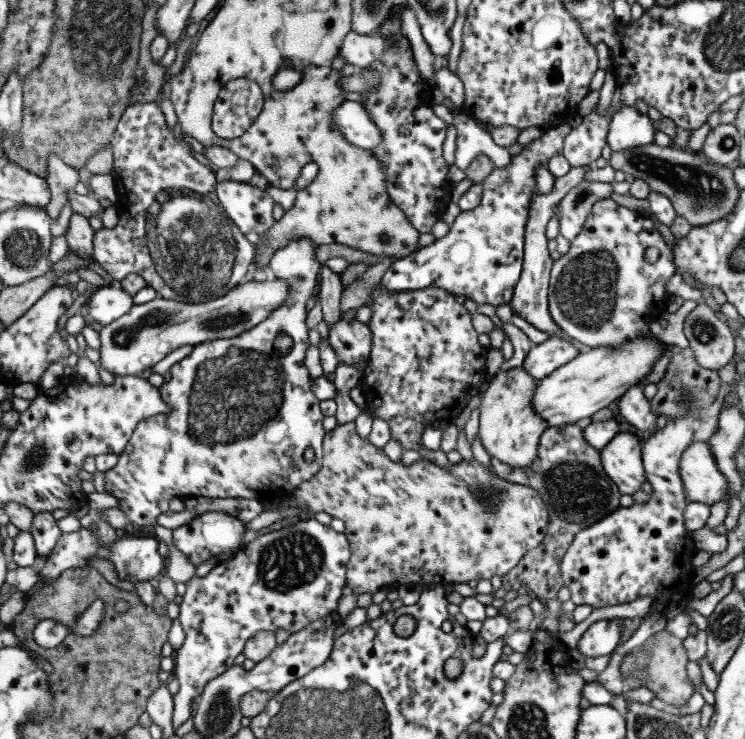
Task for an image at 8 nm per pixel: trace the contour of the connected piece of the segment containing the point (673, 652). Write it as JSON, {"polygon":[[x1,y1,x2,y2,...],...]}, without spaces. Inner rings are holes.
{"polygon":[[662,630,656,632,644,644,640,645,646,651,646,655,650,655,647,681,644,683,644,687,652,690,656,698,660,698,676,708,686,706,686,702,695,692,695,686,686,670,689,658,682,641,669,631]]}

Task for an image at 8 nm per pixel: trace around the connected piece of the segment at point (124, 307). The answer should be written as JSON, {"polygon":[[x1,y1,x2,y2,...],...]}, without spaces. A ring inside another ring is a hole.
{"polygon":[[119,285,100,287,94,292,88,302,88,319,92,320,96,327,107,326,124,317,135,303,133,296,122,290]]}

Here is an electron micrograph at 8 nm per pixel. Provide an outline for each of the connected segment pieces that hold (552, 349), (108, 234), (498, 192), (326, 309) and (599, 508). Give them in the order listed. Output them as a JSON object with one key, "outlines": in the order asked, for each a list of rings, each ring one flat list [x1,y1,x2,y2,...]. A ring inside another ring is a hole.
{"outlines":[[[550,337,546,342,534,345,521,366,534,380,542,380,557,368,574,359,580,350,572,338]],[[148,101,145,103,134,103,126,108,120,116,116,130,111,138,110,146,112,146,113,154,113,176,116,182,116,192,118,192,118,200,113,206,117,209,118,222,113,228,102,227,94,230,93,242,93,260,96,265,100,265,102,270,106,271,116,282,121,282,126,276,138,274,144,278,147,287,156,290,158,297,165,300,176,300,184,304,198,304,205,301,216,301,222,296,229,294,236,286,245,282,245,276,253,264,255,256,255,246,252,245,245,234,228,218,225,210,221,207,219,199,214,196,214,188,216,188,216,174,213,169,200,163,194,159,192,155,192,146,184,139,178,140,174,132,168,127,164,113,159,107,159,102]],[[569,124,550,129,513,156,508,167,494,167,481,182,480,204,472,210,461,212,444,238,395,260,382,278,383,290,398,293,435,287,454,296,464,296,477,305,498,307,510,304,522,273,528,208,538,189,536,168,540,164,547,166,550,158,561,154,564,138,570,130,572,126]],[[322,265,318,281,315,295,318,296,322,305,323,321,329,328,334,327,343,318,340,307,345,287,341,284,341,275,333,272,329,266]],[[576,424,547,427,540,437,536,458,530,466,510,468,500,460,491,459,491,467,498,478,538,491,550,516,542,544,530,549,508,574,501,577,502,588,517,591,520,587,528,587,534,597,550,600,563,587,560,563,573,538,620,507,620,491,604,472,599,451,586,442,585,430]]]}

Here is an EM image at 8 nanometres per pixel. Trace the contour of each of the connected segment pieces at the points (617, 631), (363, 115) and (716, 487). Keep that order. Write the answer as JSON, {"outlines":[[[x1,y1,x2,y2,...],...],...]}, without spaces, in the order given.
{"outlines":[[[598,620,588,627,577,643,576,649,586,656,598,658,612,653,622,640,622,620]],[[357,101,342,102,334,114,330,116,334,125,342,131,348,143,356,145,365,151,382,144,382,134,378,125,372,124,372,117]],[[706,441,690,443,681,457,679,469,689,501,711,505,728,494,728,479,720,472]]]}

